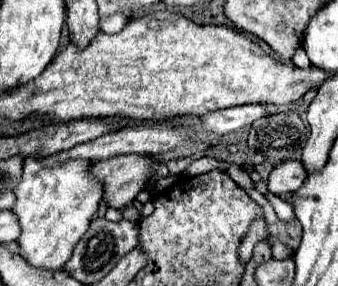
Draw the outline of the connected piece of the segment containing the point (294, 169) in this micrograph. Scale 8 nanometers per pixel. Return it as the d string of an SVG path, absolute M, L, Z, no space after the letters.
M289 160L289 162L283 162L277 168L273 168L267 188L273 194L281 196L285 192L295 192L303 184L305 178L307 178L307 172L305 172L303 164L297 160Z

